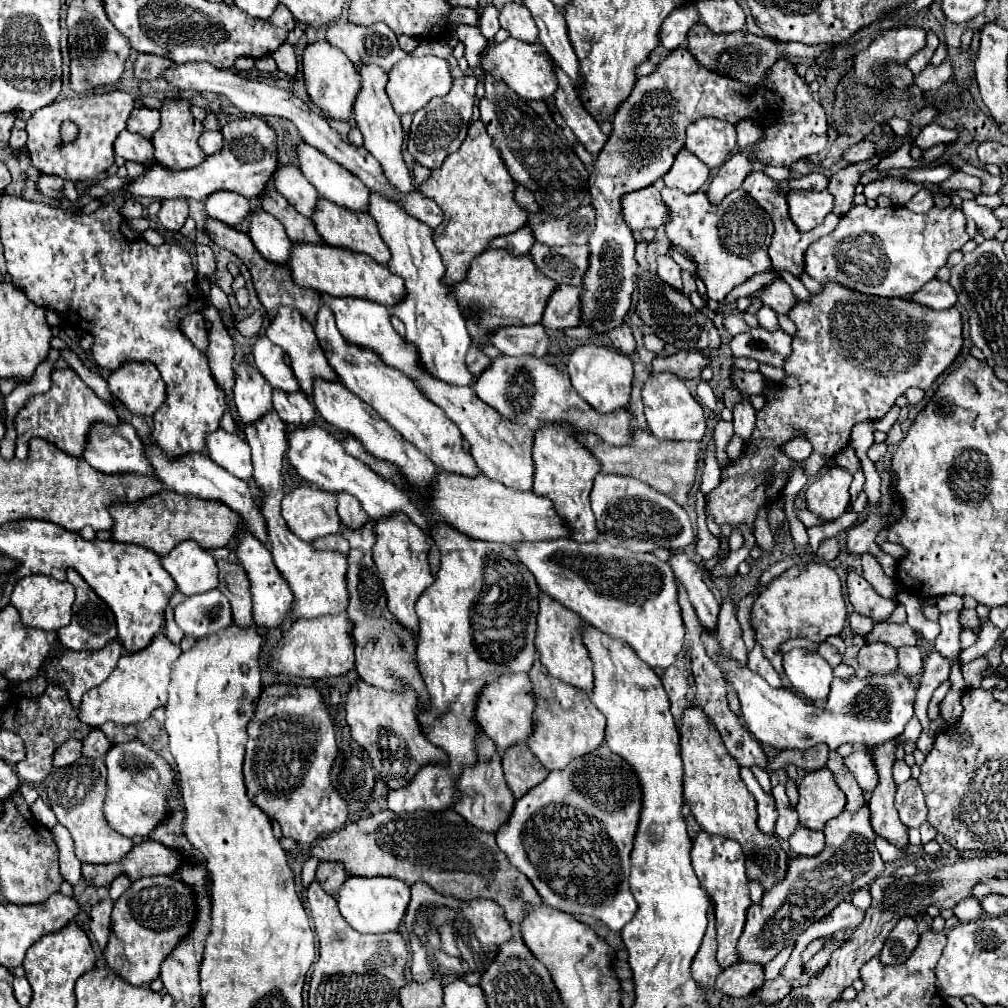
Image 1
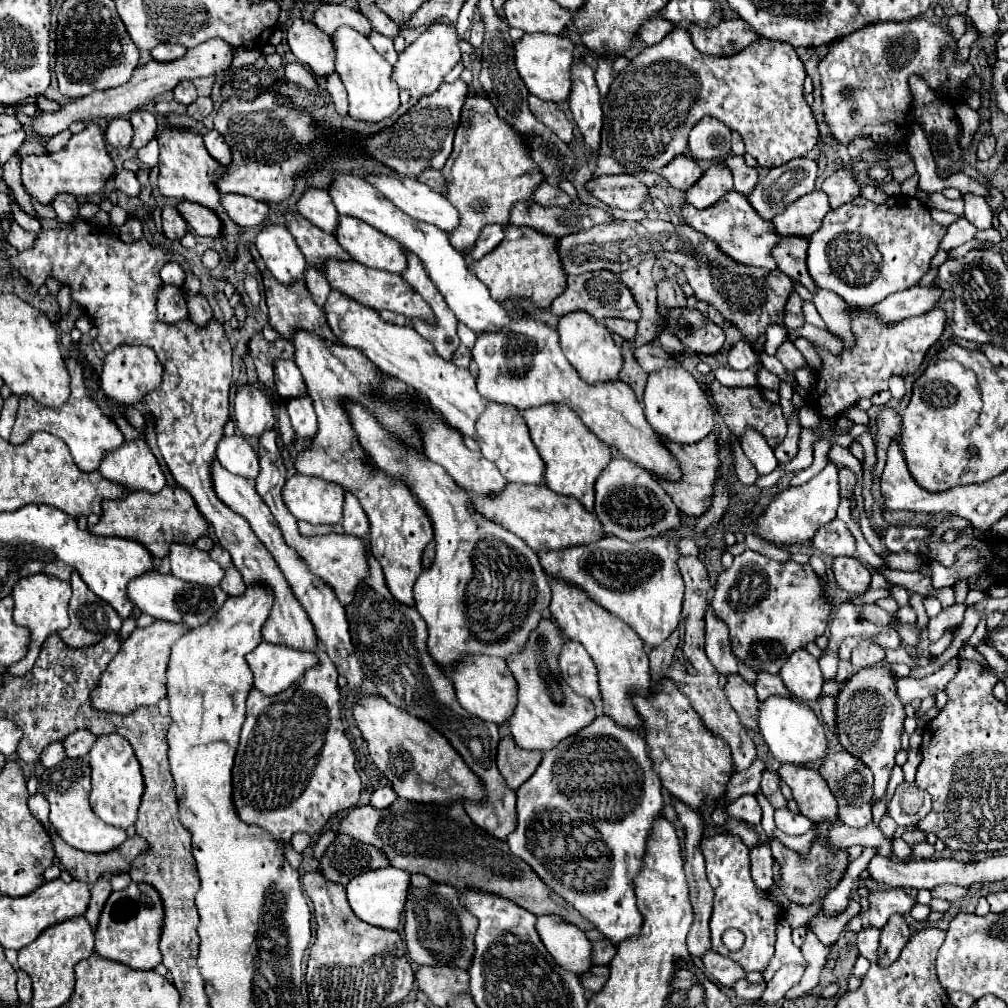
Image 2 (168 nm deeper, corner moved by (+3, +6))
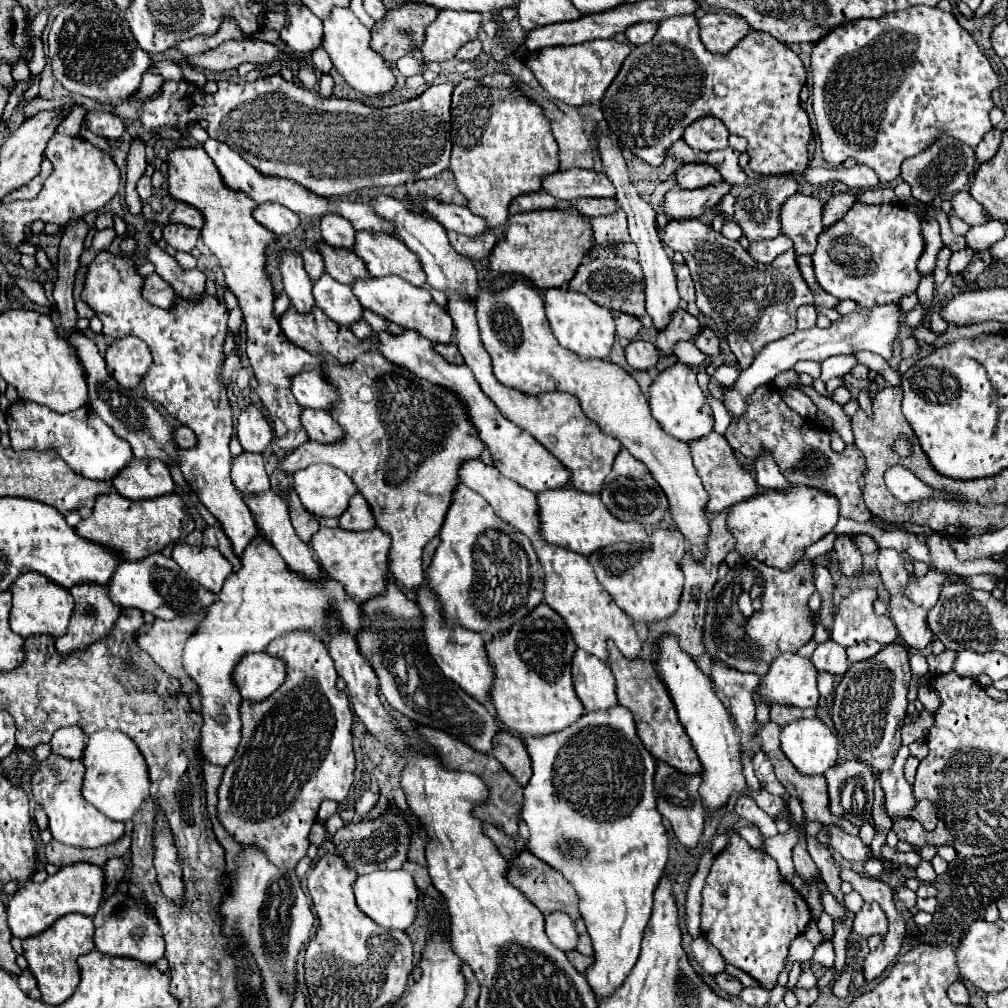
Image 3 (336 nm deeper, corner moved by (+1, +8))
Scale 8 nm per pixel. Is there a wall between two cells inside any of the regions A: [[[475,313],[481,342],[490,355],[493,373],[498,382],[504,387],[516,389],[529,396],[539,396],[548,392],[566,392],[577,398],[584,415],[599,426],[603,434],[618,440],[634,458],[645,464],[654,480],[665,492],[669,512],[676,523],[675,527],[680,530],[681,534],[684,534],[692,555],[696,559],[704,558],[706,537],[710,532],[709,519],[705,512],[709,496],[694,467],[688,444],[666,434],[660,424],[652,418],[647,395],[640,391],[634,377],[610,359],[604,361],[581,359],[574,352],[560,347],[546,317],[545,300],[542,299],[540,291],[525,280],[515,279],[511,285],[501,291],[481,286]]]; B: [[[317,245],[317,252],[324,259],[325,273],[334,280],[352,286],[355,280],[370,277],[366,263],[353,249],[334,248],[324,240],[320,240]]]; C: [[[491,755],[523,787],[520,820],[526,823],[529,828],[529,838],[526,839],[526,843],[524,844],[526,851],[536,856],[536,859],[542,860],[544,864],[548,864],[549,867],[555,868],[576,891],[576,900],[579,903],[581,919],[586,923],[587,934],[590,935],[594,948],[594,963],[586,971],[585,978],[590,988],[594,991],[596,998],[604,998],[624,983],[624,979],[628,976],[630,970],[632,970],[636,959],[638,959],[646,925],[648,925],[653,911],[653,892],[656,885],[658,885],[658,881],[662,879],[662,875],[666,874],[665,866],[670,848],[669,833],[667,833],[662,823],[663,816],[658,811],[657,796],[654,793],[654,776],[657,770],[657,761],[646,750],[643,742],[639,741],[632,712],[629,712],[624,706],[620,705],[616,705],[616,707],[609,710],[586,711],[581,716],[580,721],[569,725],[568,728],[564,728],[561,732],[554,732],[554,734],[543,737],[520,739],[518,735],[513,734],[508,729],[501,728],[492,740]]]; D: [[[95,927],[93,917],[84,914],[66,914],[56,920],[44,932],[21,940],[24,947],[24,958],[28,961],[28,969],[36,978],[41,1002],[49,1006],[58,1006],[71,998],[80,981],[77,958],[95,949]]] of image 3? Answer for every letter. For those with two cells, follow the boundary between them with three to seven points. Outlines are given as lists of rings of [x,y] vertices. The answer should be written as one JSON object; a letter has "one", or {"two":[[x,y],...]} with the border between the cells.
{"A":"one","B":"one","C":{"two":[[524,739],[532,771],[524,787]]},"D":"one"}

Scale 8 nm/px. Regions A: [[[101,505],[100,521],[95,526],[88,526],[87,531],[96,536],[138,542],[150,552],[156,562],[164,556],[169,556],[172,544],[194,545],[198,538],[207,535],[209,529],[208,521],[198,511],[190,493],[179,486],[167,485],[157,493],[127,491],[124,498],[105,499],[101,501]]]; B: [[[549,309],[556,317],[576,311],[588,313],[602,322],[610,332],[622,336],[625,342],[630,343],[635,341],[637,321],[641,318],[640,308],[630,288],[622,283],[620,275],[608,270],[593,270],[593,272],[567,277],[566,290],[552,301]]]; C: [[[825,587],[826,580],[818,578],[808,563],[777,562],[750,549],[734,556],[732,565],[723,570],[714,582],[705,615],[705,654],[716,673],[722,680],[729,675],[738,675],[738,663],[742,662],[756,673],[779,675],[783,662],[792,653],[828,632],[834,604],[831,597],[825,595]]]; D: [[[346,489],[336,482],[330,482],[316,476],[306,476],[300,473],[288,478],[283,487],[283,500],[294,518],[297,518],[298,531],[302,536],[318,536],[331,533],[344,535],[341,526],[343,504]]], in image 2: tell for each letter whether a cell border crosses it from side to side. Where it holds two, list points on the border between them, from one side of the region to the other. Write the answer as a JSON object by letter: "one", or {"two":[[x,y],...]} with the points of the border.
{"A":"one","B":{"two":[[601,321],[609,316],[636,321]]},"C":{"two":[[710,606],[713,613],[727,628],[729,646],[738,662]]},"D":{"two":[[297,521],[304,520],[313,524],[340,523]]}}

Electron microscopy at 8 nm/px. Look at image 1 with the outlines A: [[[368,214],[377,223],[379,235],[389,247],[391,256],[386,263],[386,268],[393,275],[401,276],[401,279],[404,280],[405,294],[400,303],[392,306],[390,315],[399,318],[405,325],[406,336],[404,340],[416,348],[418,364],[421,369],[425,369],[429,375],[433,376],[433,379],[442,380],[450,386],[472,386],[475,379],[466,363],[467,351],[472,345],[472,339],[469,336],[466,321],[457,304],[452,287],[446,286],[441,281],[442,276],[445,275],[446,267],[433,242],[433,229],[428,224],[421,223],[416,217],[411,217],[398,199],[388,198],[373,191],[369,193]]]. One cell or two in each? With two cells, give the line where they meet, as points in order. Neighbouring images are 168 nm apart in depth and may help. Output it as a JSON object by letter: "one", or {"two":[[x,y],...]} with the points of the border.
{"A":"one"}

